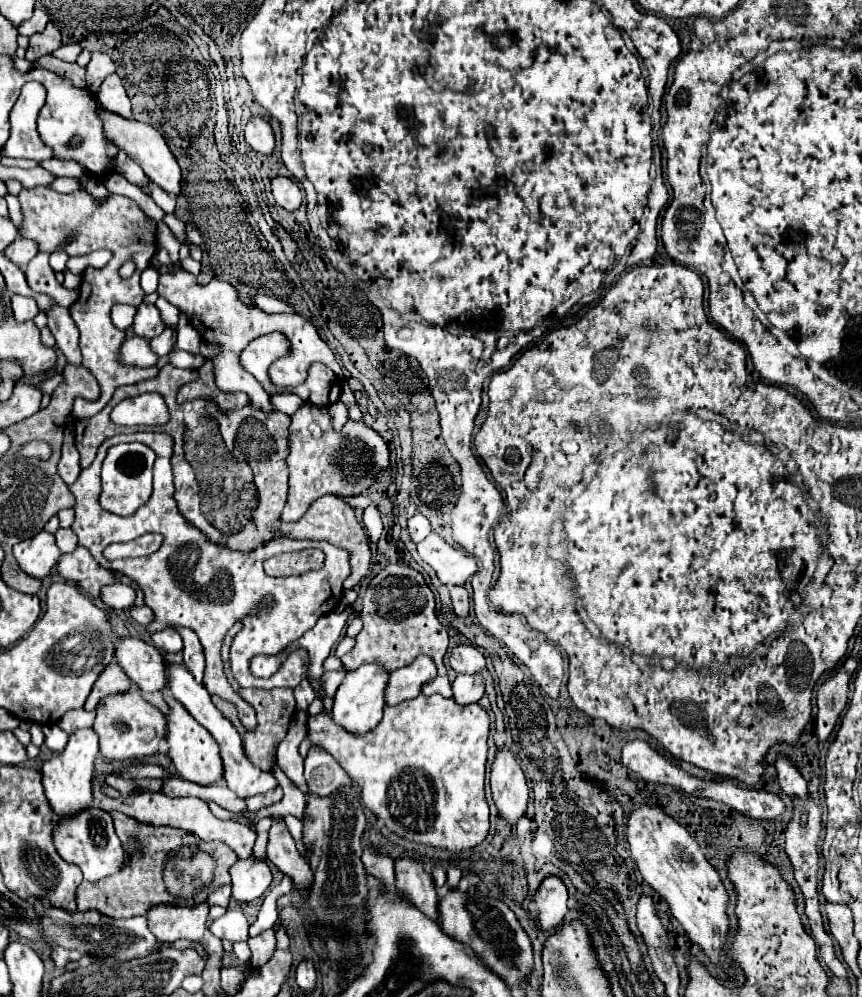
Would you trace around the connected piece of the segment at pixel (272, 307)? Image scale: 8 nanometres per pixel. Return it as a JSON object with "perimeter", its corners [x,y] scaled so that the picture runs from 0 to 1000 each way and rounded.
{"perimeter":[[[298,295],[296,299],[294,299],[294,303],[296,303],[296,307],[298,309],[303,309],[305,313],[340,313],[340,309],[335,307],[335,305],[331,305],[328,301],[321,301],[321,299],[314,299],[314,297],[303,297],[303,295]]]}

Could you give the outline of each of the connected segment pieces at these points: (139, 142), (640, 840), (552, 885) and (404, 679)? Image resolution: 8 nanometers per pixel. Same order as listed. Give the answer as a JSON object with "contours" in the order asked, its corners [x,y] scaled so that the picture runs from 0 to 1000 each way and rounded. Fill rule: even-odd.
{"contours":[[[[117,106],[117,110],[113,110],[113,116],[117,118],[119,122],[119,134],[122,138],[133,144],[138,150],[147,152],[147,156],[166,169],[166,173],[171,175],[171,179],[187,187],[191,193],[198,193],[198,195],[208,195],[210,193],[210,171],[208,171],[208,164],[203,160],[203,156],[198,154],[191,138],[187,136],[187,132],[177,126],[173,126],[171,122],[161,122],[161,120],[154,120],[154,118],[143,118],[138,114],[131,114],[126,110],[122,110]]],[[[741,808],[727,820],[727,845],[746,883],[776,907],[797,939],[811,947],[825,965],[834,965],[843,947],[843,895],[829,871],[816,859],[806,841],[760,808]]],[[[637,879],[628,885],[616,901],[616,911],[623,917],[628,931],[646,931],[653,927],[658,911],[658,891],[646,879]]],[[[486,658],[477,668],[463,670],[451,676],[451,684],[447,690],[447,704],[463,706],[486,698],[488,696],[486,688],[505,678],[507,678],[505,664],[500,664],[500,660]]]]}

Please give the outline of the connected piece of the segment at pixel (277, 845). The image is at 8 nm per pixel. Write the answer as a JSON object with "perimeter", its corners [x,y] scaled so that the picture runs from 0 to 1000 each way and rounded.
{"perimeter":[[[317,818],[317,828],[312,832],[312,845],[310,845],[310,863],[317,865],[328,877],[338,877],[342,883],[342,891],[356,893],[363,877],[356,867],[356,861],[352,861],[342,845],[338,843],[335,832],[328,826],[328,818]]]}

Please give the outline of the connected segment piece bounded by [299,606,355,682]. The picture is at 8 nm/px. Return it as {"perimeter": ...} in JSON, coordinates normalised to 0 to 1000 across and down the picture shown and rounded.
{"perimeter":[[[410,608],[403,609],[397,615],[382,614],[368,622],[368,626],[354,634],[347,642],[352,650],[358,654],[358,670],[356,670],[356,680],[358,682],[372,682],[377,672],[375,664],[384,654],[384,648],[391,644],[400,630],[405,617],[411,616]]]}

